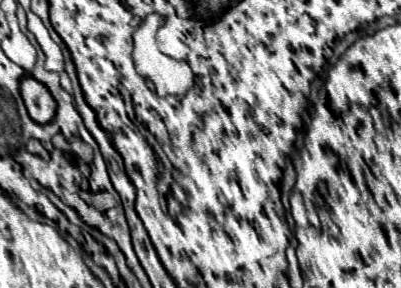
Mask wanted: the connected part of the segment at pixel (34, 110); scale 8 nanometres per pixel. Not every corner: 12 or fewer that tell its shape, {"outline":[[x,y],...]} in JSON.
{"outline":[[21,80],[21,96],[37,124],[55,118],[57,102],[41,82]]}

